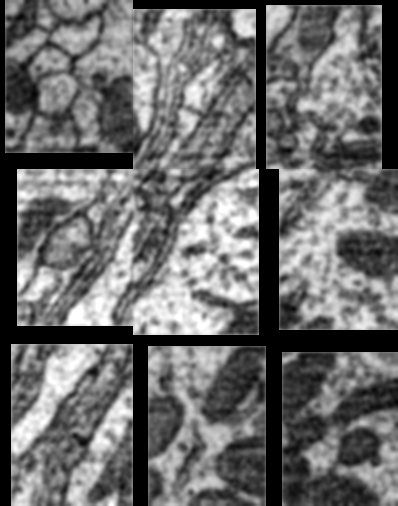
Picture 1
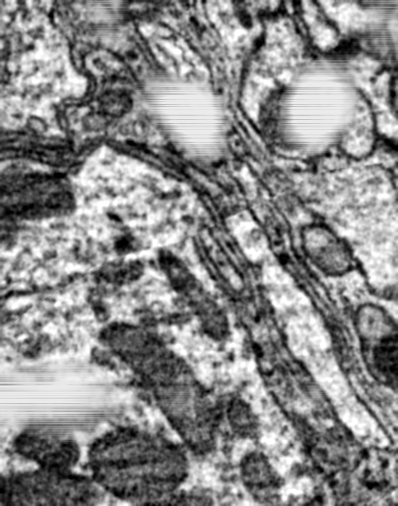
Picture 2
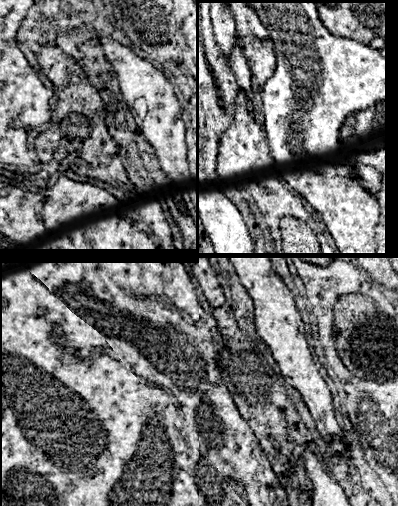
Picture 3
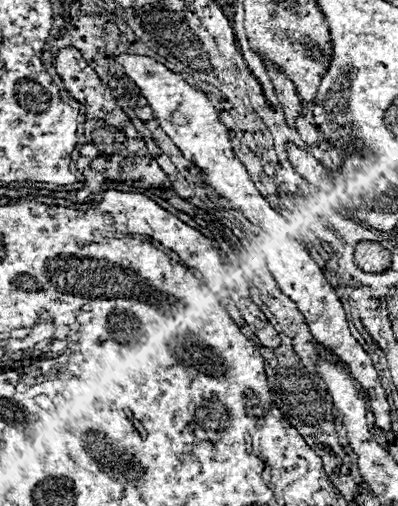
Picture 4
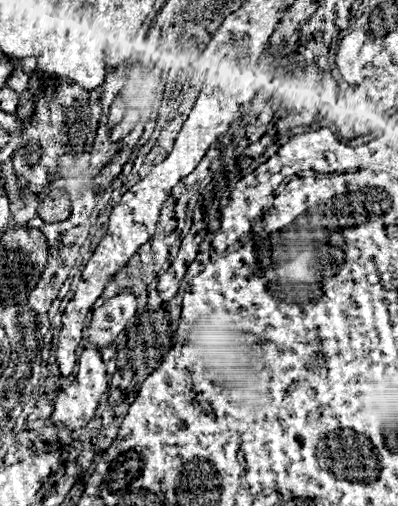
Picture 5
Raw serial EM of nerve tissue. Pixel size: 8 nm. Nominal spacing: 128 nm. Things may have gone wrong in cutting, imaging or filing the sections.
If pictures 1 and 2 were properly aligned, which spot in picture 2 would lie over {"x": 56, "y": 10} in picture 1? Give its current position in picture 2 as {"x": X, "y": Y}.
{"x": 348, "y": 12}

